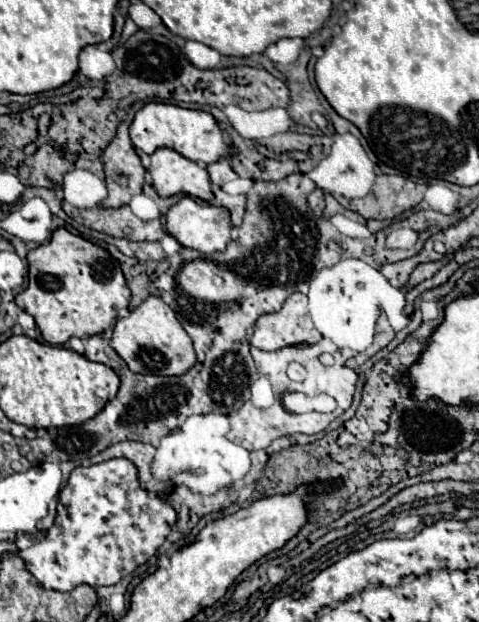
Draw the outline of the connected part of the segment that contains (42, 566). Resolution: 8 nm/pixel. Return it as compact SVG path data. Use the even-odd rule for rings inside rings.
M109 459L99 465L73 469L67 485L59 493L53 527L31 547L19 551L19 557L25 561L27 571L41 583L43 589L71 591L83 583L115 585L155 555L173 529L175 521L177 513L169 505L165 493L149 495L149 491L139 481L137 467L129 459Z

